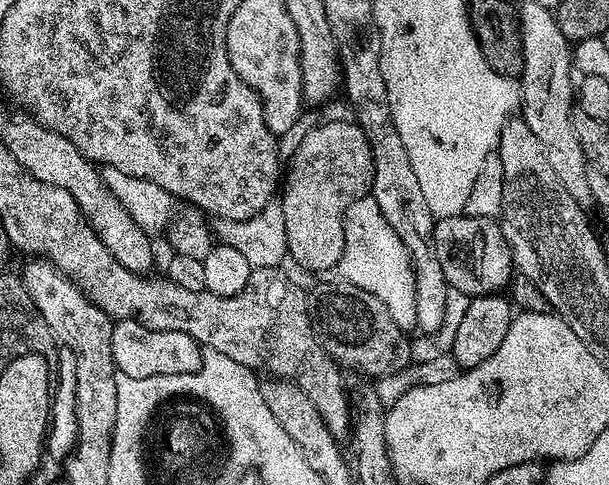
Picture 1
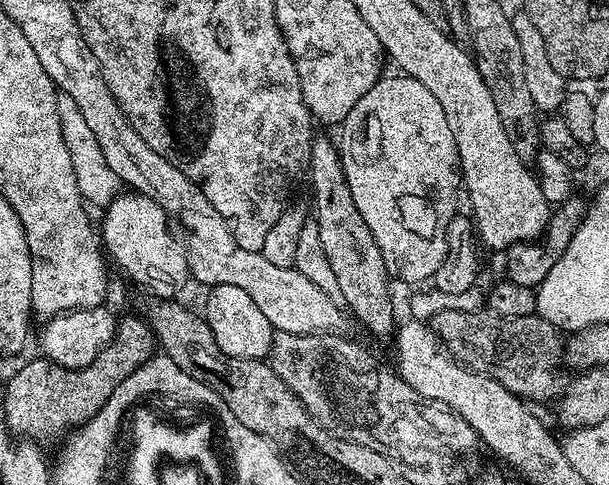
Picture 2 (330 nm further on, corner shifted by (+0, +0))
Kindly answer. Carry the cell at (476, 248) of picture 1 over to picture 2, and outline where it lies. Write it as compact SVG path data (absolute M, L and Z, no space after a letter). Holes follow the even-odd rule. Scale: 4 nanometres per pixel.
M403 74L395 75L385 75L358 98L350 114L338 125L338 147L346 186L350 186L358 214L370 226L378 250L382 250L382 262L386 262L389 277L404 284L420 284L423 280L431 281L446 258L448 227L458 212L456 195L462 192L462 173L454 130L450 130L446 110L442 110L438 98L422 82Z

